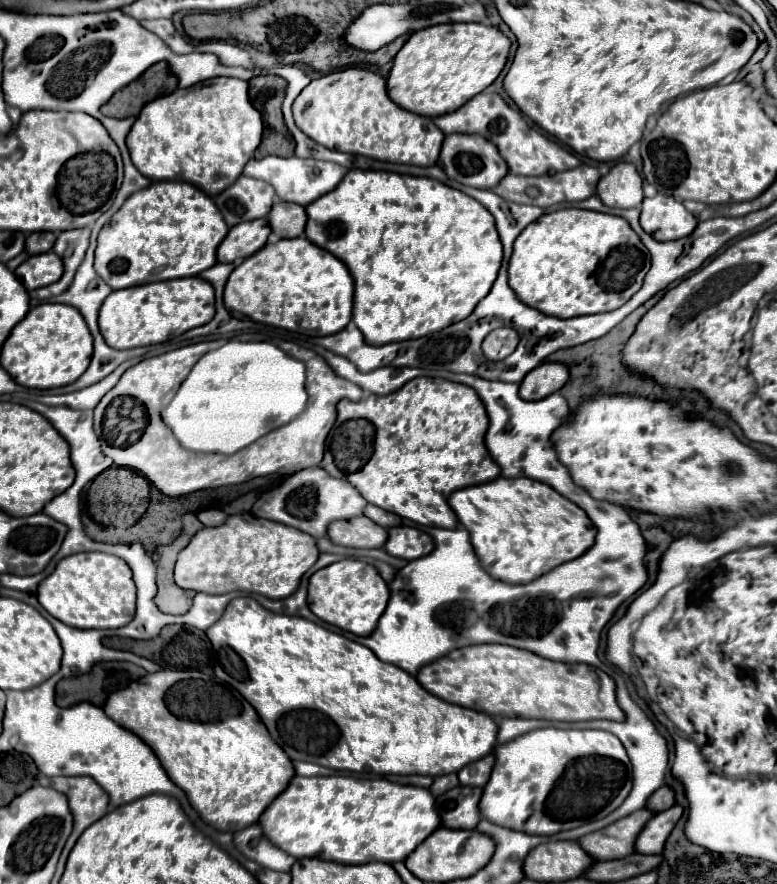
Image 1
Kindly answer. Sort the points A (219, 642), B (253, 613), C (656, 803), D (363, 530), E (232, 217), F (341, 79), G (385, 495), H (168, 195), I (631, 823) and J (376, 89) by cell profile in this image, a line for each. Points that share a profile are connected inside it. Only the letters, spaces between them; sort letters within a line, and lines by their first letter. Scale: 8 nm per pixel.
A B
C
D
E
F J
G
H
I

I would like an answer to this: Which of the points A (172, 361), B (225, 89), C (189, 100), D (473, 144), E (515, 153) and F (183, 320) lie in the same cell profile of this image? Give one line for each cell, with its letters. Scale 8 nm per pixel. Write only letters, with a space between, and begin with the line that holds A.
A
B C
D
E
F

